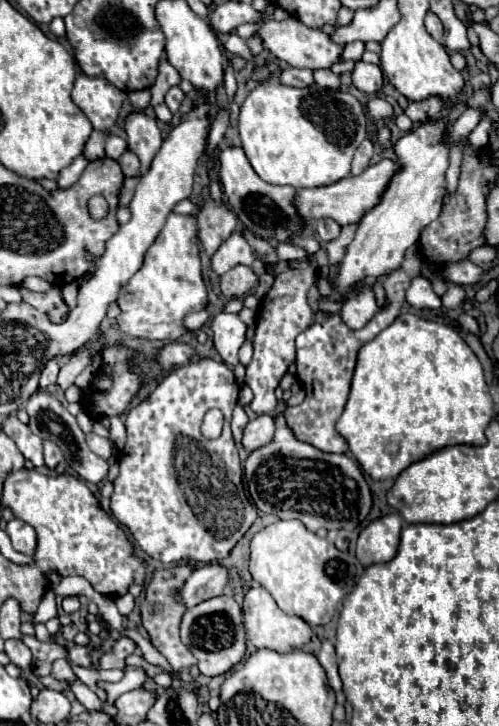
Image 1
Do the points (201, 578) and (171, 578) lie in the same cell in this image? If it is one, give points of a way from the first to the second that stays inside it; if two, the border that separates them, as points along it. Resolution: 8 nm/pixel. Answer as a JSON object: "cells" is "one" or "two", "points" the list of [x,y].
{"cells":"two","points":[[188,609],[177,597],[179,590],[182,589],[185,582],[196,570],[197,564]]}

